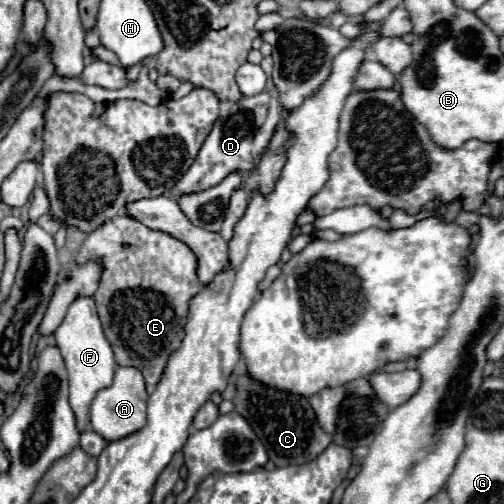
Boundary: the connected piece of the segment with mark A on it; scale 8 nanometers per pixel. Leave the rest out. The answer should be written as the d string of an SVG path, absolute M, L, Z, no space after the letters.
M117 367L111 387L101 389L91 403L91 427L95 433L101 433L105 439L121 439L129 433L135 433L145 425L147 415L147 387L143 373L137 367Z

